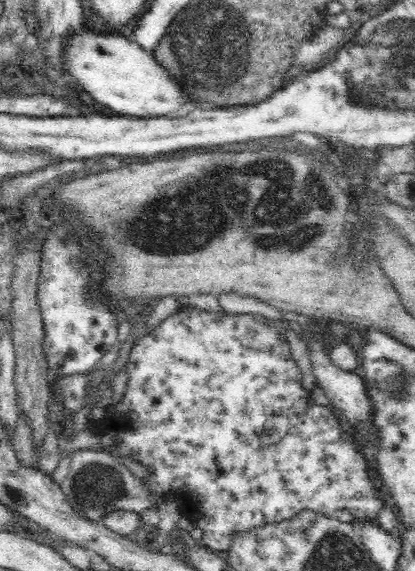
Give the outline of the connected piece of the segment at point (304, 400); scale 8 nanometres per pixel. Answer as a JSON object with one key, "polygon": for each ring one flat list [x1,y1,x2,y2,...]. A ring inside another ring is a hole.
{"polygon":[[188,306,186,322,176,322,174,316,166,318,156,328,152,328,150,334,136,340,132,351,128,354,128,362,124,366,116,368,116,372,121,370,128,374,126,392,124,392,122,400,117,404,112,401,112,404,105,408,100,420,89,420,87,429,94,430,95,434,100,434,101,437,108,434,122,460,132,460,140,466,146,466,150,470,150,474,138,479,144,485,144,489,148,491,152,506,160,508,166,502,176,502,182,516,188,517,192,523,200,527,204,544,210,550,227,550,234,532,250,530,264,522,278,522,278,520,290,518,296,512,300,512,302,508,311,508,316,512,328,515,333,515,338,508,349,508,360,519,372,521,377,518,384,501,380,499,379,489,374,486,374,482,370,478,368,461,366,456,358,450,356,436,353,431,348,430,347,432,342,428,342,422,335,407,316,404,316,400,312,398,312,391,304,388,304,372,300,370,296,358,292,356,292,348,290,348,286,336,282,334,282,330,276,324,266,322,264,318,258,318,252,314,236,316,236,314,226,314,220,310,202,310,196,306],[274,416,276,416,278,428,280,428,280,424,288,426,286,434,275,444]]}

